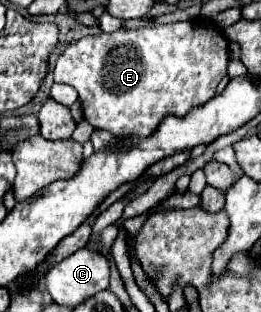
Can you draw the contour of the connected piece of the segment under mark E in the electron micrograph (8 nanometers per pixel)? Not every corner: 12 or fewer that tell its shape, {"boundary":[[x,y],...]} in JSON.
{"boundary":[[203,18],[67,46],[55,82],[93,128],[149,136],[215,96],[229,40]]}

